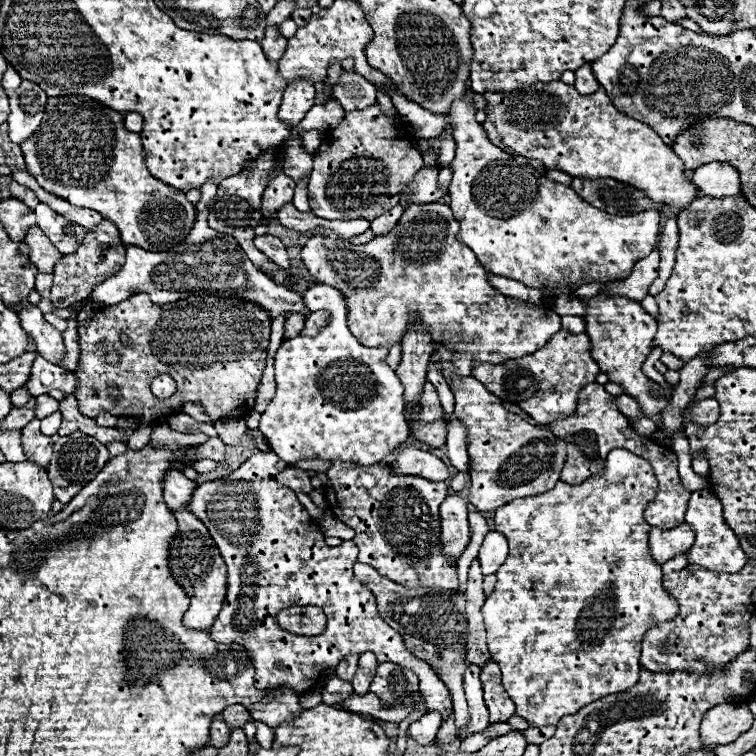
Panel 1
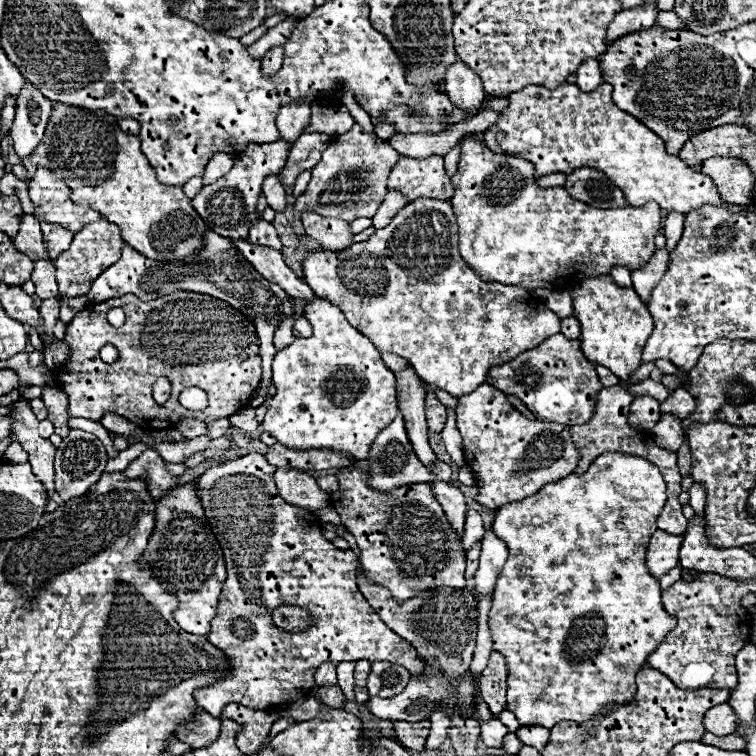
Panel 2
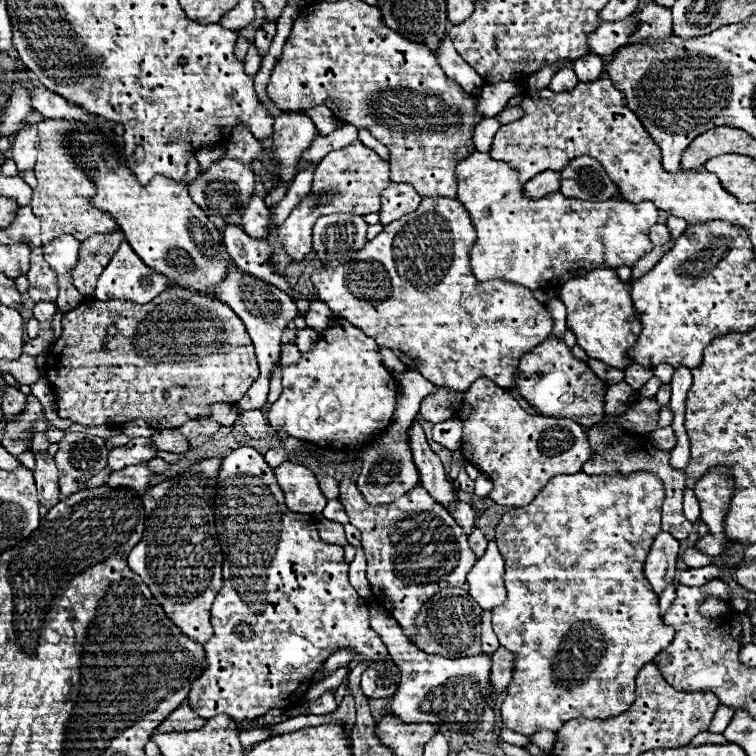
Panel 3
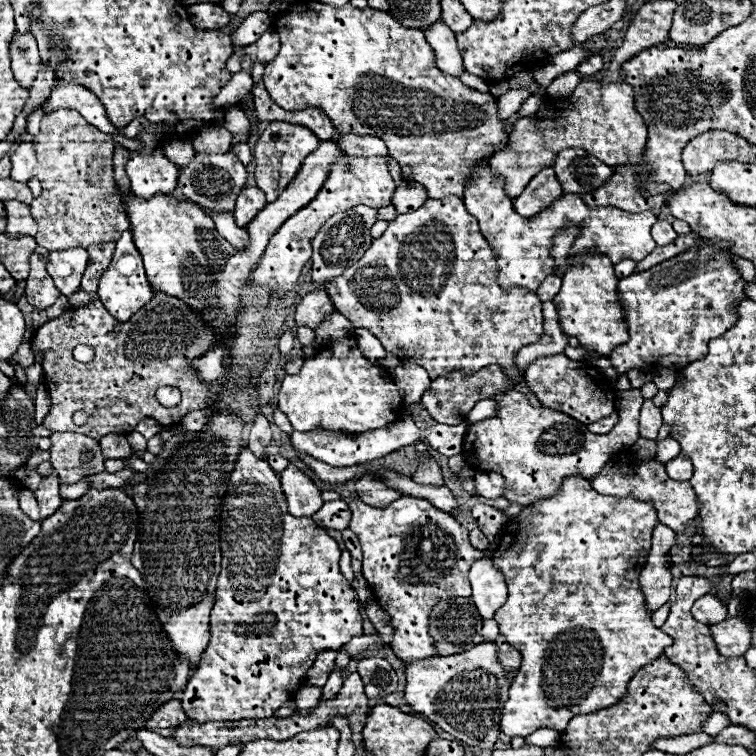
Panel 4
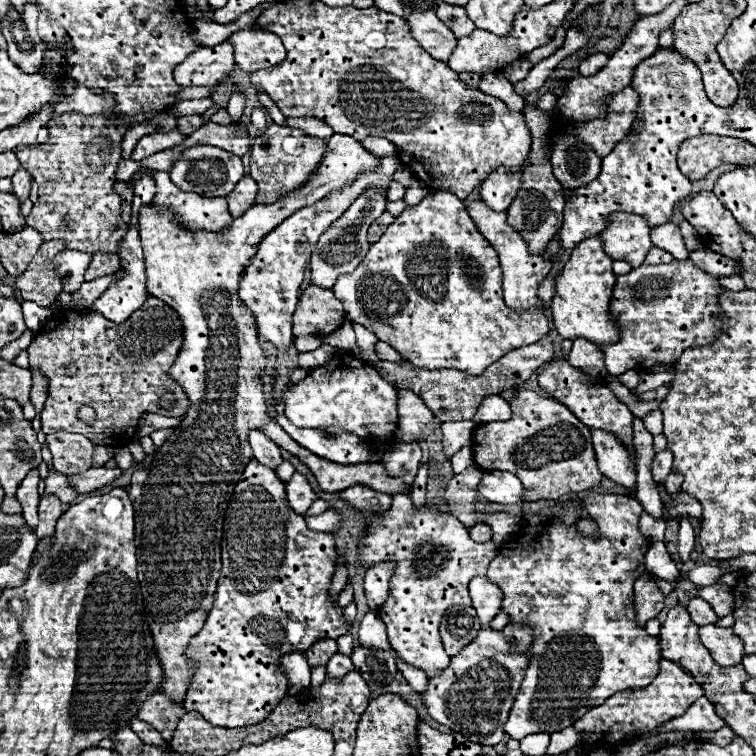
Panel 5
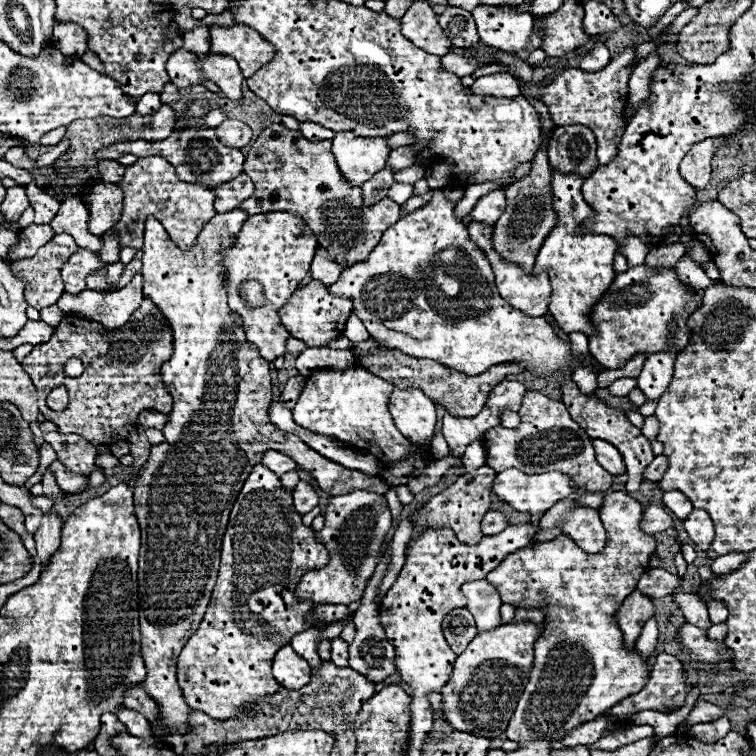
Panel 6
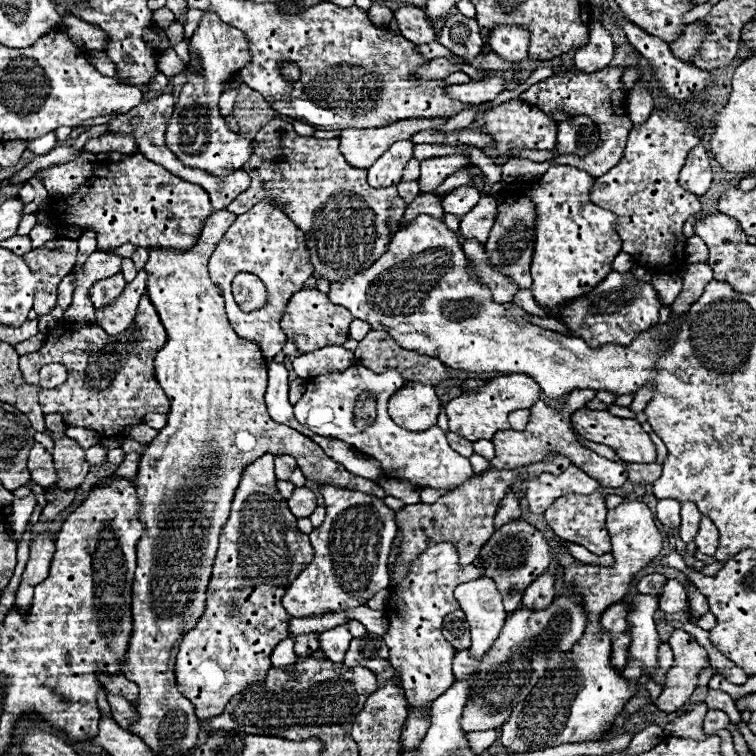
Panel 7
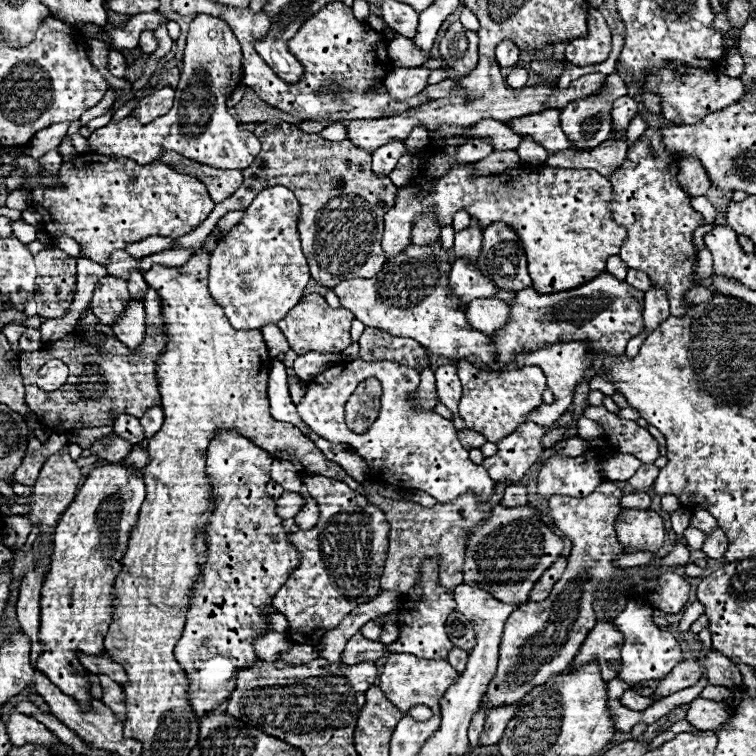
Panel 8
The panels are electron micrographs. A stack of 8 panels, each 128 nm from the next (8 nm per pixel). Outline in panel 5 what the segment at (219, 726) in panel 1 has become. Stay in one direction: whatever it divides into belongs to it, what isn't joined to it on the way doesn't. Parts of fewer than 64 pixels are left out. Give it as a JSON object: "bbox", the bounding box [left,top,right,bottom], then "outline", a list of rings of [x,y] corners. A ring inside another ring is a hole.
{"bbox":[138,692,184,742],"outline":[[[162,692],[152,694],[152,698],[146,698],[144,704],[138,710],[138,718],[144,722],[150,722],[160,736],[170,742],[172,734],[176,730],[176,722],[184,716],[184,708],[176,706],[170,698],[166,698]]]}

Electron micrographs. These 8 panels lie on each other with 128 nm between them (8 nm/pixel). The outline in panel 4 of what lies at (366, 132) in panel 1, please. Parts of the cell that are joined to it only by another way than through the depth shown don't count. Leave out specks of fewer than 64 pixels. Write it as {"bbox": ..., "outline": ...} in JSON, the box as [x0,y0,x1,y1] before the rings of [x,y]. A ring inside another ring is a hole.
{"bbox":[252,156,396,298],"outline":[[[344,156],[344,158],[340,158],[332,166],[330,176],[328,176],[326,184],[322,186],[320,194],[310,204],[300,208],[294,216],[290,216],[278,228],[278,232],[270,238],[266,252],[262,254],[262,260],[258,262],[258,266],[254,270],[252,286],[268,290],[270,294],[278,294],[280,298],[286,296],[296,286],[304,264],[312,258],[310,244],[312,244],[312,238],[318,234],[318,230],[324,226],[324,222],[332,214],[344,212],[344,210],[358,206],[358,204],[366,204],[372,208],[388,206],[392,202],[392,190],[396,190],[396,184],[390,176],[388,160],[382,160],[378,156],[370,156],[370,158]]]}

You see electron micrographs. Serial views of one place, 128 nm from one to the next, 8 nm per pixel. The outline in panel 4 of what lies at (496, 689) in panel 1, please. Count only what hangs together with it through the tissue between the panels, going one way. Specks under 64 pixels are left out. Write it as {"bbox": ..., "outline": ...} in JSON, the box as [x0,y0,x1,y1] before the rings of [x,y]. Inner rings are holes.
{"bbox":[496,634,522,670],"outline":[[[502,634],[496,638],[496,644],[500,648],[500,662],[502,662],[502,666],[508,668],[508,670],[516,670],[520,666],[520,662],[522,662],[522,654],[514,646],[510,646]]]}

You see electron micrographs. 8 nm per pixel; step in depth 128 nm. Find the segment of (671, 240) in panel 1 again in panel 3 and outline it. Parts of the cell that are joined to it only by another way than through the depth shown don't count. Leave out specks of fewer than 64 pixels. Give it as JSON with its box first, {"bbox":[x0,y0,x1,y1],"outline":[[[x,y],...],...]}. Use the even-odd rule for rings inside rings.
{"bbox":[668,218,688,240],"outline":[[[668,218],[668,228],[672,234],[672,240],[676,240],[688,228],[688,222],[684,222],[682,218]]]}

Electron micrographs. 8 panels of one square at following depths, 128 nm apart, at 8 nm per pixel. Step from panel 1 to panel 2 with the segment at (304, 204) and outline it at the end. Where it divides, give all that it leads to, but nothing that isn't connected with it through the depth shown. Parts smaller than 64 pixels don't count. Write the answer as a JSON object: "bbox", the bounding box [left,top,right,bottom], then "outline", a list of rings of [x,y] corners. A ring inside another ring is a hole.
{"bbox":[302,212,354,252],"outline":[[[304,212],[302,224],[304,224],[306,234],[320,242],[322,250],[340,252],[340,250],[346,250],[354,242],[350,222],[346,222],[346,220]]]}

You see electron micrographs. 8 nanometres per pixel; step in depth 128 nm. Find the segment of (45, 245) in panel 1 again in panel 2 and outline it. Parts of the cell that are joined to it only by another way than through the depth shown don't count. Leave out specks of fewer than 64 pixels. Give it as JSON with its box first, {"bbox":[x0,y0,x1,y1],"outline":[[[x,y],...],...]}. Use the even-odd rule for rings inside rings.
{"bbox":[12,214,48,260],"outline":[[[24,214],[22,216],[18,234],[12,238],[12,244],[16,246],[16,250],[24,252],[32,260],[48,258],[46,248],[44,248],[44,240],[42,240],[40,222],[34,218],[34,214]]]}

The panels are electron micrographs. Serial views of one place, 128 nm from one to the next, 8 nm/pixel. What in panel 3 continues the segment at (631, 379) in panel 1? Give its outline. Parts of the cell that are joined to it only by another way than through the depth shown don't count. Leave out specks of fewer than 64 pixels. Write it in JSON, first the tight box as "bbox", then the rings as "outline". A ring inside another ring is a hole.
{"bbox":[560,266,640,368],"outline":[[[598,266],[594,270],[590,270],[588,274],[584,276],[576,276],[576,278],[570,278],[568,282],[562,284],[560,288],[560,300],[564,302],[566,306],[566,324],[568,324],[568,330],[572,330],[576,334],[576,340],[578,340],[578,346],[594,360],[600,360],[608,366],[614,366],[614,368],[626,368],[630,366],[632,362],[628,362],[626,358],[626,352],[628,346],[632,346],[640,334],[640,322],[638,322],[638,316],[636,316],[636,310],[632,306],[632,298],[630,298],[630,286],[620,282],[614,268],[606,268],[606,266]]]}

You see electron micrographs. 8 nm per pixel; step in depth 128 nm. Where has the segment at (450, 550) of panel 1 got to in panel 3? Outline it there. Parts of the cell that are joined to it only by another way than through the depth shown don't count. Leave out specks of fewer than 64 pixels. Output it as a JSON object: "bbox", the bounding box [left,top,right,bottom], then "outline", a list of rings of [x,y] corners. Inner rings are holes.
{"bbox":[410,422,456,506],"outline":[[[418,422],[412,424],[410,450],[414,456],[414,464],[420,472],[420,486],[424,486],[432,494],[432,498],[436,498],[444,506],[454,502],[456,490],[452,490],[452,484],[446,480],[446,472],[442,468],[442,462],[440,462],[438,454],[434,454],[432,448],[428,446],[422,426]]]}

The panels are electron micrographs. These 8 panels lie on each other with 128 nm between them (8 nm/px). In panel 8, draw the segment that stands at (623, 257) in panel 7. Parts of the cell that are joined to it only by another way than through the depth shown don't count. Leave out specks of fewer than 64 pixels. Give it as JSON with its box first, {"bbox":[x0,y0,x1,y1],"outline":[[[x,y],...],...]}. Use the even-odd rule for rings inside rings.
{"bbox":[606,256,628,280],"outline":[[[610,256],[608,258],[608,268],[606,268],[612,276],[616,276],[618,280],[626,280],[626,272],[628,272],[628,266],[620,260],[620,256]]]}

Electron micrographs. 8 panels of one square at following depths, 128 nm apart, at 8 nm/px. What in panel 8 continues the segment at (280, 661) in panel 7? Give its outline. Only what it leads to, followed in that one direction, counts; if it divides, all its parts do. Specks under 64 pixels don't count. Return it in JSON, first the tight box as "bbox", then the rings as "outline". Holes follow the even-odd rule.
{"bbox":[254,632,292,662],"outline":[[[266,632],[266,634],[254,638],[256,656],[266,662],[276,662],[278,654],[282,650],[288,650],[290,646],[292,646],[292,642],[288,642],[286,634],[280,634],[280,632]]]}

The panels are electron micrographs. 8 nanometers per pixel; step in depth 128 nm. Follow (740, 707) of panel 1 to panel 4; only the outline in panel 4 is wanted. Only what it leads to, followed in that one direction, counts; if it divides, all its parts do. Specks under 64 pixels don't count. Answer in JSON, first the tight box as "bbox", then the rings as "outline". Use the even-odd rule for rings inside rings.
{"bbox":[702,712,730,736],"outline":[[[712,712],[712,714],[704,720],[702,730],[704,730],[706,734],[710,734],[710,736],[716,736],[716,734],[718,734],[720,730],[724,730],[726,726],[730,726],[728,716],[726,716],[726,714],[720,714],[720,712]]]}

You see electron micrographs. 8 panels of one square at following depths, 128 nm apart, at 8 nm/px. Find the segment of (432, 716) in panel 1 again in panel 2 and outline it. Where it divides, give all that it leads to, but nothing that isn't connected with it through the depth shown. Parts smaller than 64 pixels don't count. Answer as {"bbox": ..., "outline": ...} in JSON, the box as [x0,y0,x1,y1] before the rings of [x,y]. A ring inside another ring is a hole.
{"bbox":[394,720,430,752],"outline":[[[430,720],[416,722],[416,724],[394,722],[394,732],[396,732],[396,740],[404,748],[422,752],[424,750],[424,744],[426,744],[426,738],[428,738],[428,732],[430,732]]]}

